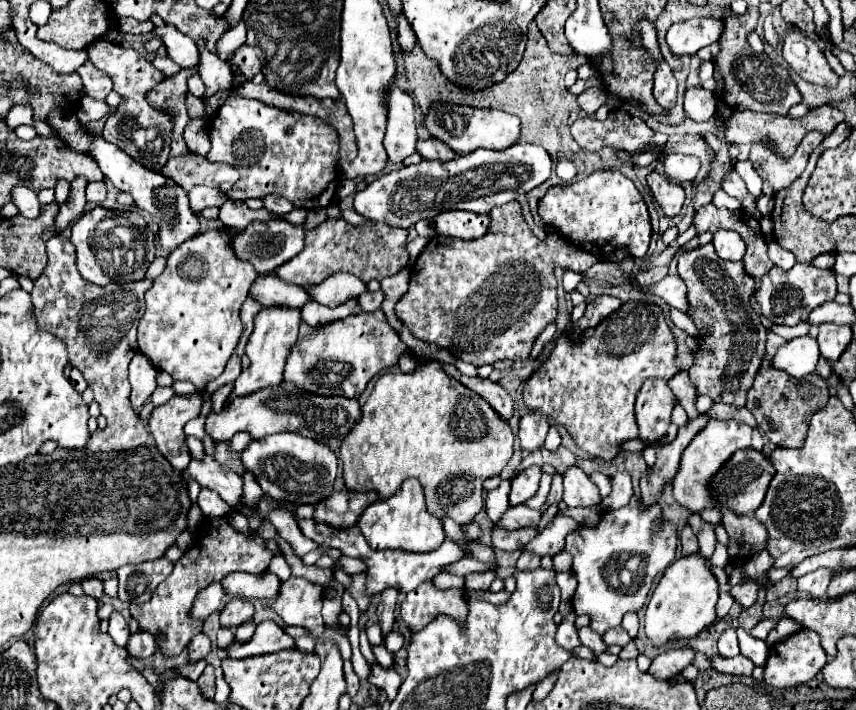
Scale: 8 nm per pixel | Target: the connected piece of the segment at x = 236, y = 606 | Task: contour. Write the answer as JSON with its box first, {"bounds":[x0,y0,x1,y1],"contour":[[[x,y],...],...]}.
{"bounds":[220,599,254,627],"contour":[[[232,599],[230,603],[226,603],[226,607],[220,613],[220,625],[222,627],[240,627],[242,623],[252,621],[252,613],[254,613],[254,605],[246,599]]]}

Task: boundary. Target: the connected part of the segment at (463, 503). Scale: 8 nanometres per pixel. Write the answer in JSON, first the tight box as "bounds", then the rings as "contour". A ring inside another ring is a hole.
{"bounds":[338,365,512,525],"contour":[[[428,365],[428,369],[416,369],[410,375],[386,373],[376,381],[372,395],[362,407],[360,423],[340,445],[338,459],[342,461],[344,485],[350,491],[376,491],[378,497],[386,501],[394,495],[396,487],[414,477],[424,489],[430,515],[438,519],[450,517],[466,525],[466,521],[472,521],[484,507],[482,483],[504,469],[512,457],[512,443],[512,429],[480,395],[464,389],[460,381],[452,381],[452,377]]]}

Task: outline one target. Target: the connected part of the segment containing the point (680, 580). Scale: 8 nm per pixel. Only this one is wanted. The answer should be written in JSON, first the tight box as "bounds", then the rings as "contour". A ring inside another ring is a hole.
{"bounds":[644,555,718,647],"contour":[[[700,555],[676,559],[664,571],[646,607],[644,629],[648,643],[654,647],[664,647],[668,641],[686,643],[698,637],[704,629],[708,629],[718,621],[714,611],[716,601],[718,601],[718,583],[706,565],[706,559]]]}

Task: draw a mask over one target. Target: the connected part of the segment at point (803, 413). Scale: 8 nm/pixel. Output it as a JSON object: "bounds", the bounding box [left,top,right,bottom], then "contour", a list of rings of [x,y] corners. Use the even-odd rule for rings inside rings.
{"bounds":[748,367,828,447],"contour":[[[772,367],[760,369],[752,389],[748,391],[748,409],[756,417],[760,433],[764,433],[778,447],[796,447],[804,443],[804,433],[808,429],[808,417],[816,413],[816,409],[824,407],[828,401],[828,385],[816,373],[792,379],[786,373],[776,373]]]}

